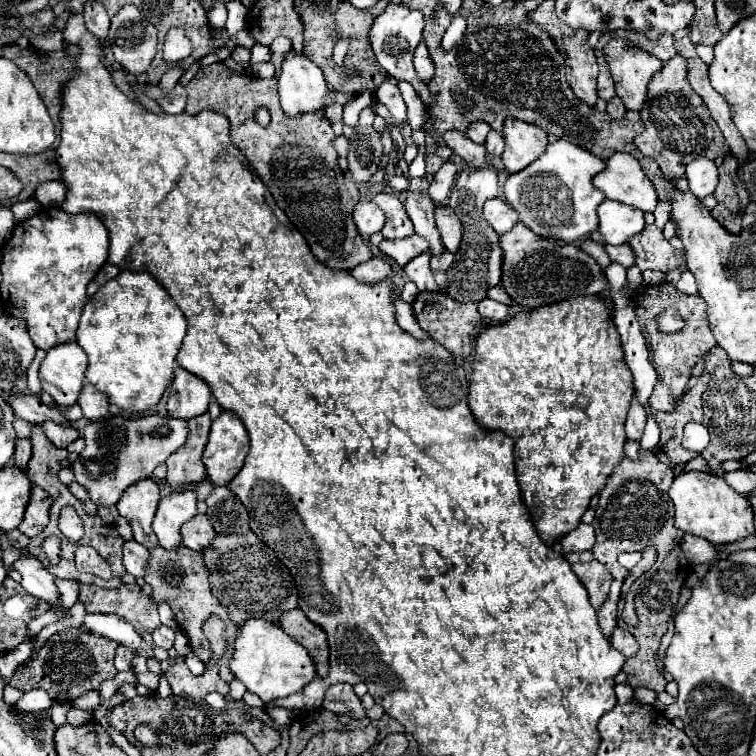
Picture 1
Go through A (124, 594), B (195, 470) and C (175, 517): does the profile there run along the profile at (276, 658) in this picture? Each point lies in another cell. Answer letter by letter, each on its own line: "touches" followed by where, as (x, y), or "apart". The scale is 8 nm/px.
A: apart
B: apart
C: apart

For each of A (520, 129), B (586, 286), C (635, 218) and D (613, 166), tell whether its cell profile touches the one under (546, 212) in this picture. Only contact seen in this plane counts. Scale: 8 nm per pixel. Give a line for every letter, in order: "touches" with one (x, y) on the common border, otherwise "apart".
A: touches (533, 160)
B: touches (537, 233)
C: touches (597, 214)
D: touches (598, 187)

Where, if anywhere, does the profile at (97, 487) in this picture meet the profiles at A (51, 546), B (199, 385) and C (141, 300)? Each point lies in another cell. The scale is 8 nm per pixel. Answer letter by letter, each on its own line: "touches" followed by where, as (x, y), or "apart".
A: apart
B: touches (177, 418)
C: touches (141, 413)

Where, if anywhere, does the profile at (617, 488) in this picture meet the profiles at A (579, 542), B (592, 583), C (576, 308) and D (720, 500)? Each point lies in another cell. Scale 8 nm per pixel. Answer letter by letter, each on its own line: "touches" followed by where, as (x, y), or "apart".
A: touches (594, 535)
B: touches (605, 567)
C: touches (609, 475)
D: touches (673, 504)

